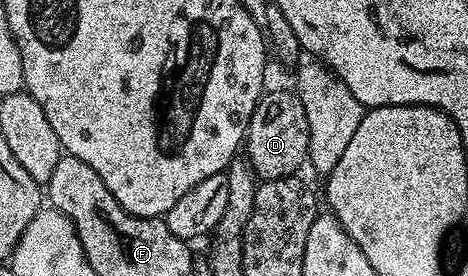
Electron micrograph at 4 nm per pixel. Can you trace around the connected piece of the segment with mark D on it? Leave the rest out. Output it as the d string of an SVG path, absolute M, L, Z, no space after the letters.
M272 89L264 92L248 119L244 155L259 180L289 178L307 162L309 129L306 113L298 95L290 90Z

